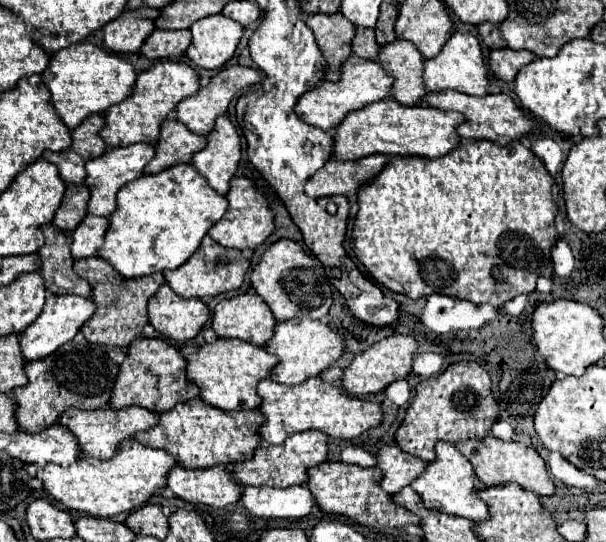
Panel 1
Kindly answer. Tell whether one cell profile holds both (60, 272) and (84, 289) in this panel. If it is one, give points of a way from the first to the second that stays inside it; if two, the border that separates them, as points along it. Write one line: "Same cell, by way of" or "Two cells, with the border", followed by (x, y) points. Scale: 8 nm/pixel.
Same cell, by way of (72, 277)

